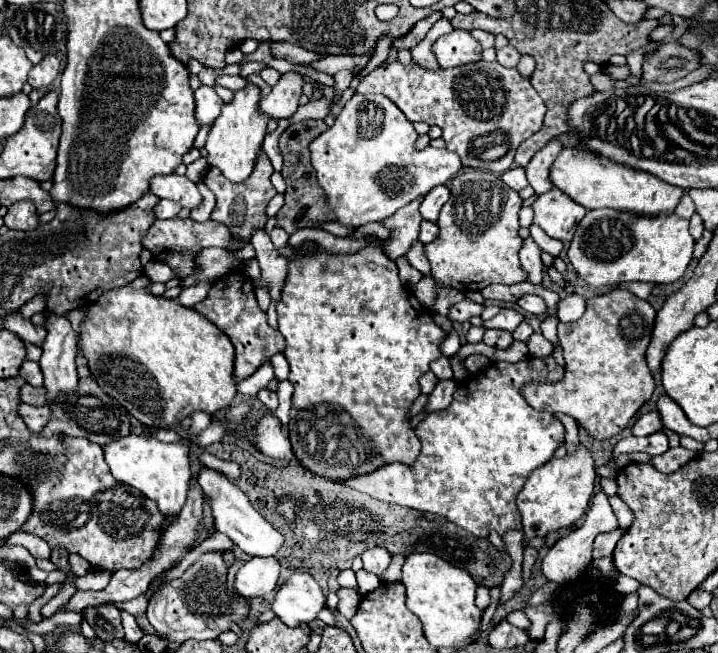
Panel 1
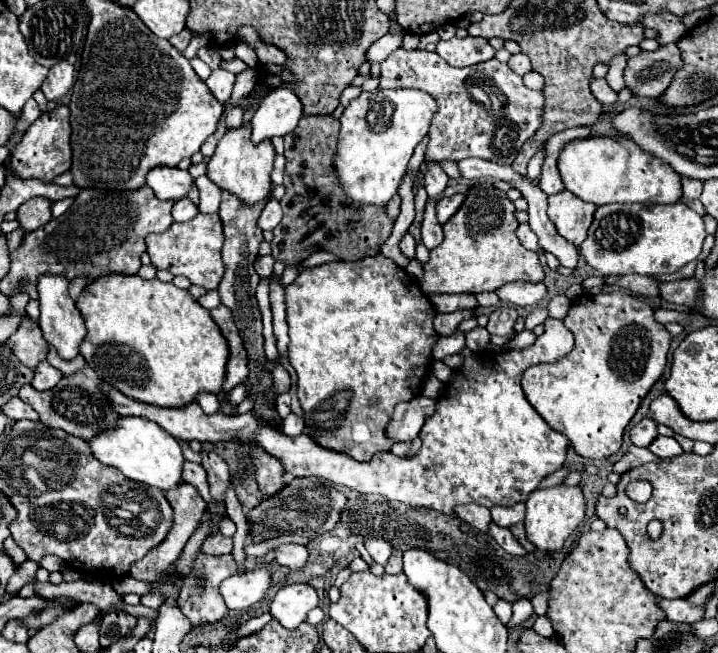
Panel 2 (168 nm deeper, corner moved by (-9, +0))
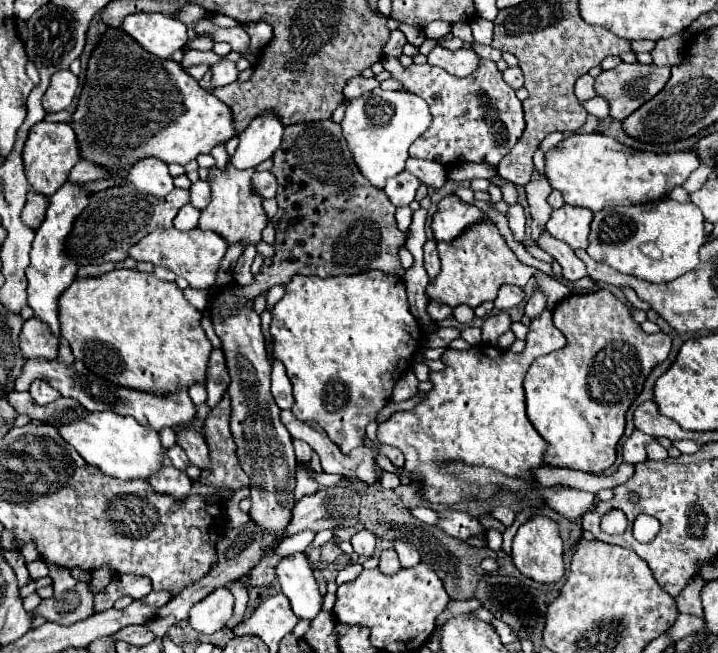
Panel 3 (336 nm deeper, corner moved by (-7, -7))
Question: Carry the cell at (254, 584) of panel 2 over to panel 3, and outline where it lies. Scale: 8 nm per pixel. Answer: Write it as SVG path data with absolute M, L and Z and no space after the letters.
M227 588L211 592L203 602L197 602L189 610L189 624L199 634L215 634L225 626L233 614L233 594Z

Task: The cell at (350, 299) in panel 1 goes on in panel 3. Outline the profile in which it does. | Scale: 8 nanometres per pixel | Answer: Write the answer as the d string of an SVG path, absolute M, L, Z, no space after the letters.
M363 272L355 276L295 276L285 286L283 298L271 310L271 336L273 358L285 366L285 372L293 384L293 414L299 420L315 420L327 436L349 454L361 446L365 426L375 420L377 412L391 398L395 382L408 369L415 356L417 344L423 344L421 328L409 312L407 292L399 276L385 272Z

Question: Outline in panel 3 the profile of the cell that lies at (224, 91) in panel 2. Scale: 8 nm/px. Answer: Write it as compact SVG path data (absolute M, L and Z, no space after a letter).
M221 60L221 62L213 64L213 66L211 66L211 72L213 72L211 88L227 86L227 84L235 82L237 76L239 76L239 70L235 68L235 62L231 62L231 60Z

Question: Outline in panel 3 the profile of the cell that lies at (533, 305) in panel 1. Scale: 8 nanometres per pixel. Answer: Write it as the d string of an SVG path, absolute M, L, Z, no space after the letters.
M501 286L499 288L499 296L495 298L495 308L497 310L509 310L513 306L517 306L523 300L523 290L519 286Z

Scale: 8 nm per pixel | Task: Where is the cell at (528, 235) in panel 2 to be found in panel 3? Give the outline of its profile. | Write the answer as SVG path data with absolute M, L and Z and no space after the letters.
M521 204L509 206L509 210L507 210L507 220L509 220L511 232L515 234L515 240L517 240L517 242L523 242L523 238L525 238L525 220L527 220L523 206L521 206Z

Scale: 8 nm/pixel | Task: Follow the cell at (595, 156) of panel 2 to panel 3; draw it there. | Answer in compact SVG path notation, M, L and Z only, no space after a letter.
M571 134L545 154L545 178L551 188L559 190L569 206L583 206L599 212L607 206L645 204L665 198L675 186L681 186L687 176L701 164L693 152L651 154L619 144L605 134Z

